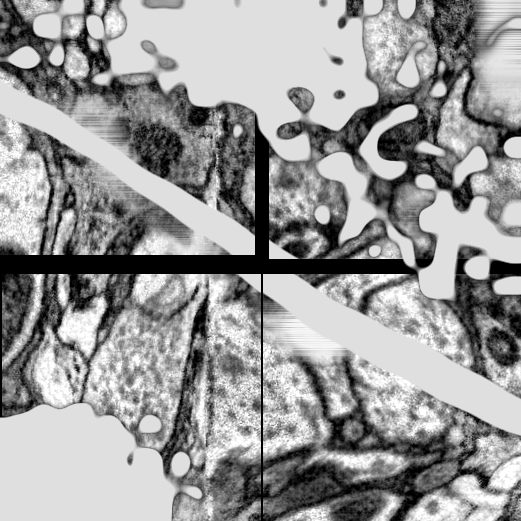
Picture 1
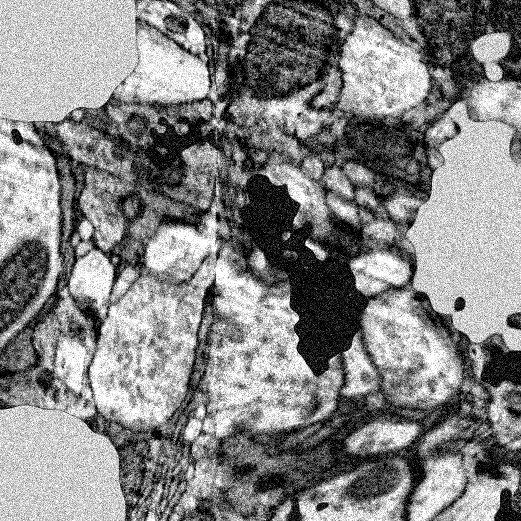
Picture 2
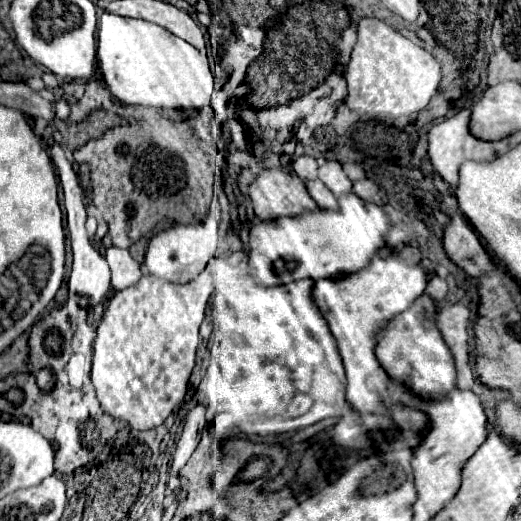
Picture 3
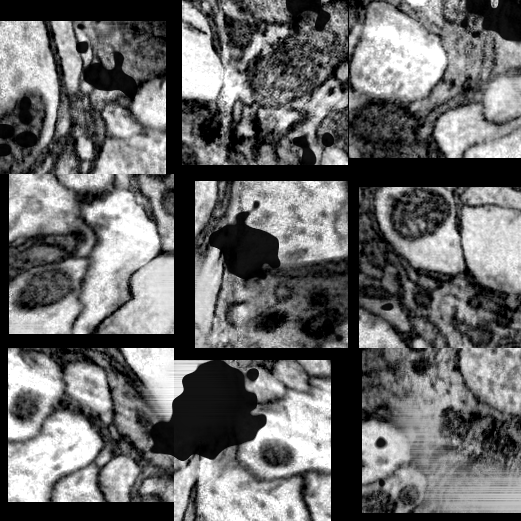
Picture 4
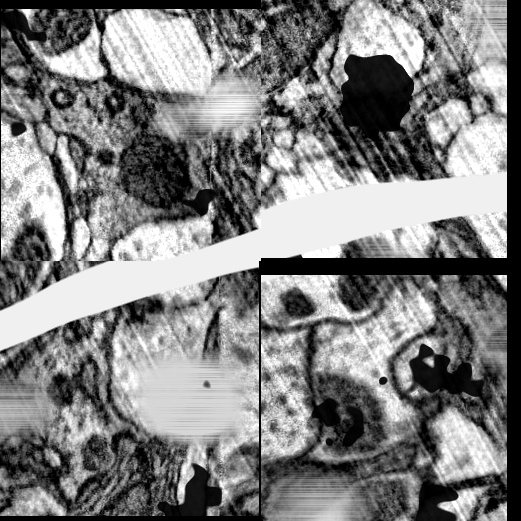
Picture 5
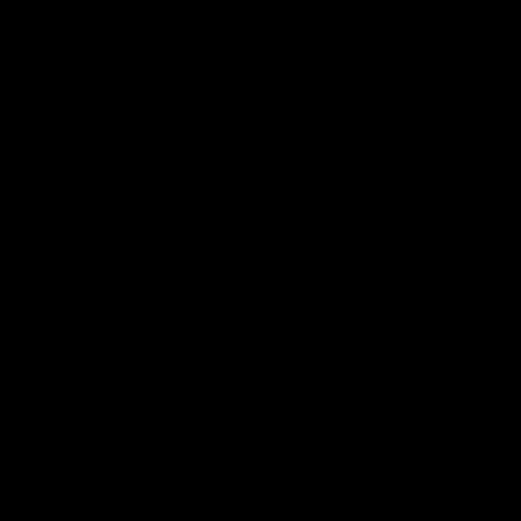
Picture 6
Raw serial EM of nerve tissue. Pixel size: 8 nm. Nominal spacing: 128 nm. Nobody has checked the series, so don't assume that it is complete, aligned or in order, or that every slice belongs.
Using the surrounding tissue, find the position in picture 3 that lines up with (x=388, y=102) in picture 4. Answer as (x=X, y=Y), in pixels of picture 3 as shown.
(x=387, y=118)

